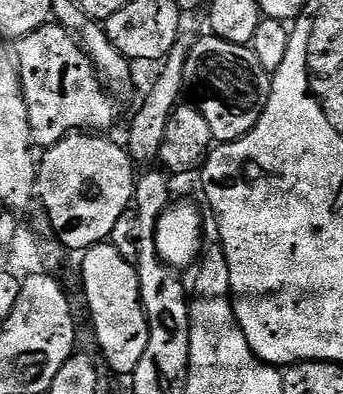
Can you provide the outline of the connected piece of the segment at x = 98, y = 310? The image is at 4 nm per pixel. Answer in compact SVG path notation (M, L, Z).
M113 242L97 243L81 256L83 289L90 307L89 322L94 323L94 335L106 363L118 375L133 376L144 349L148 349L148 321L140 297L138 269L113 247Z

